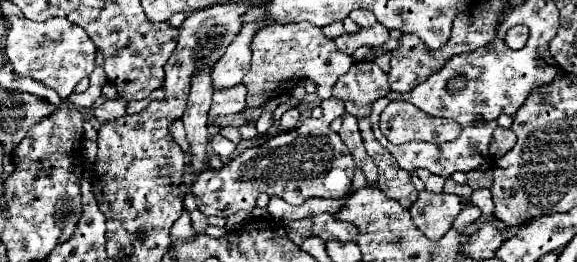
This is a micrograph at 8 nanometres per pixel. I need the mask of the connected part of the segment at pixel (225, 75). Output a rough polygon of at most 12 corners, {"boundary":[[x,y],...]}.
{"boundary":[[252,21],[228,45],[212,71],[214,89],[242,81],[250,43],[266,23]]}

